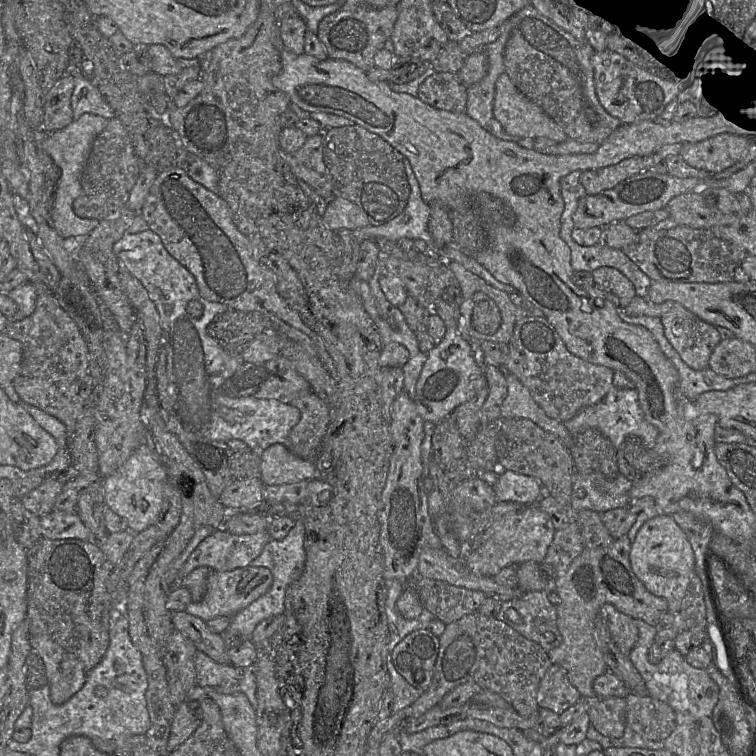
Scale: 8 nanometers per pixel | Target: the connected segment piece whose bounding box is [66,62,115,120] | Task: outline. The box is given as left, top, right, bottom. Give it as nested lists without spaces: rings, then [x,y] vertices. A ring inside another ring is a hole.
[[[70,62],[67,66],[66,74],[75,78],[75,87],[70,101],[74,120],[77,120],[85,113],[103,116],[108,120],[115,117],[115,113],[98,88],[84,79],[77,68]]]

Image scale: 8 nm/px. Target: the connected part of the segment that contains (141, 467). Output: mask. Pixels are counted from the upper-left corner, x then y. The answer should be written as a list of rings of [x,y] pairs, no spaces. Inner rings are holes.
[[[146,443],[141,444],[116,472],[104,478],[105,504],[127,521],[129,531],[138,534],[158,519],[167,478],[167,470],[153,449]]]

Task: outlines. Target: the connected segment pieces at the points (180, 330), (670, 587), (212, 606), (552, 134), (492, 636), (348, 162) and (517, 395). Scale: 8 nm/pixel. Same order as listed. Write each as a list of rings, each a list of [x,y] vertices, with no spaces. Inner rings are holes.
[[[151,229],[136,234],[125,232],[113,245],[113,251],[121,265],[147,289],[159,311],[164,333],[163,347],[167,354],[169,411],[177,414],[189,429],[210,440],[241,440],[259,455],[273,444],[284,444],[291,429],[301,419],[298,408],[274,399],[229,397],[217,390],[226,380],[221,374],[231,357],[240,359],[237,370],[245,363],[241,355],[229,353],[209,332],[215,316],[229,307],[202,298],[193,274],[167,251],[160,236]],[[191,300],[203,304],[201,317],[188,314],[187,305]]]
[[[657,515],[643,523],[631,542],[629,561],[635,576],[643,583],[645,588],[652,594],[666,600],[668,611],[674,614],[674,622],[667,628],[682,630],[680,608],[686,594],[690,580],[695,572],[695,556],[693,549],[682,529],[674,521],[672,516]]]
[[[246,566],[231,571],[213,571],[208,576],[207,589],[199,602],[192,601],[185,609],[205,622],[217,617],[233,617],[250,603],[265,594],[271,587],[273,575],[268,568]]]
[[[506,73],[496,81],[493,114],[512,136],[532,139],[544,136],[557,143],[568,138],[539,105],[519,91]]]
[[[479,611],[447,624],[439,638],[440,651],[429,688],[408,707],[393,712],[389,718],[379,720],[368,737],[367,747],[380,746],[388,733],[398,731],[407,720],[425,714],[455,687],[467,682],[476,683],[482,689],[499,694],[521,716],[538,715],[538,688],[552,663],[548,652],[537,642],[524,637],[497,617],[483,615]]]
[[[352,124],[323,130],[324,160],[332,179],[333,197],[355,203],[367,216],[370,225],[382,225],[403,212],[410,185],[404,157],[379,135]]]
[[[506,373],[507,394],[501,405],[501,419],[527,418],[555,434],[570,449],[574,436],[563,422],[550,418],[532,397],[528,388],[513,374]]]

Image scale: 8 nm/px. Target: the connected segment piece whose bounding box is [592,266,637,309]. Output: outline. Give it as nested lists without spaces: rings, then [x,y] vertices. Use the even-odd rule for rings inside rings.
[[[602,266],[592,271],[592,276],[596,285],[619,298],[621,309],[629,305],[637,295],[634,284],[616,268]]]

